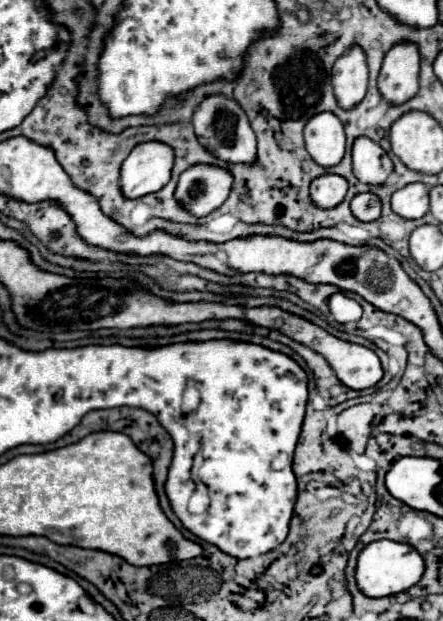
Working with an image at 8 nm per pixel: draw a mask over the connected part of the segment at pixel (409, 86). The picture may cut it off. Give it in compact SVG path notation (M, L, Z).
M395 44L387 52L381 72L379 90L391 104L403 104L419 90L419 48L415 44Z

